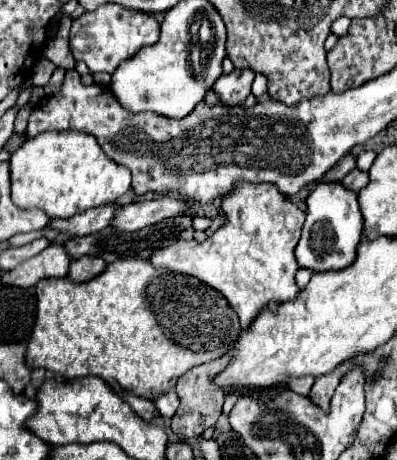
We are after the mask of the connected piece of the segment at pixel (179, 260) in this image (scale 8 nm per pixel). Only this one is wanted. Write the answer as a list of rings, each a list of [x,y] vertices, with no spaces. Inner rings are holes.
[[[247,181],[233,183],[233,191],[221,197],[221,209],[225,223],[203,243],[197,243],[195,239],[175,241],[157,249],[151,263],[173,273],[193,275],[221,291],[245,329],[271,301],[285,303],[285,299],[297,295],[299,287],[295,285],[295,273],[299,267],[293,259],[293,249],[299,241],[305,213],[275,185]]]

